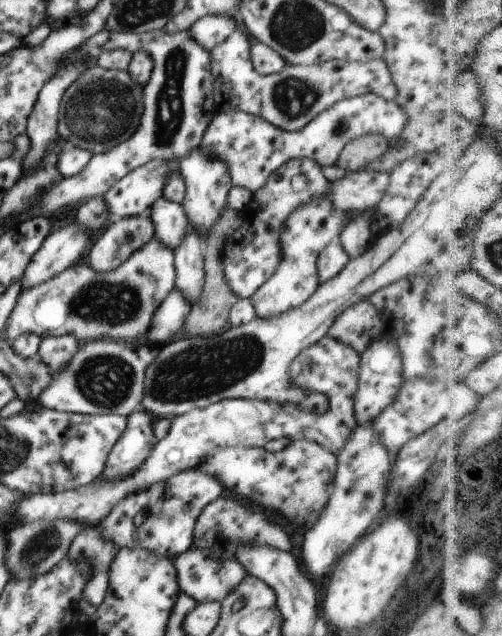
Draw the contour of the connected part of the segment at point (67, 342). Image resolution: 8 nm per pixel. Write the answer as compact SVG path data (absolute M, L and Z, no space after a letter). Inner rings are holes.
M71 334L45 336L37 356L50 370L61 372L67 368L71 358L77 353L79 344L79 340L75 340L75 336Z

